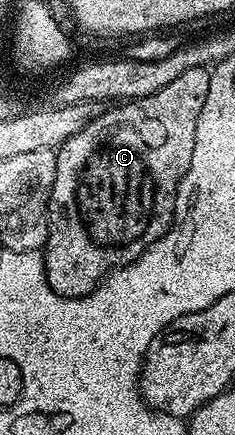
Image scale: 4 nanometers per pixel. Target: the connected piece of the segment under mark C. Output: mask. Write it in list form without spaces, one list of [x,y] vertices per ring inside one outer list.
[[[201,65],[190,67],[190,71],[182,71],[182,75],[174,79],[174,83],[166,83],[162,91],[154,91],[154,95],[134,97],[130,101],[116,103],[105,108],[82,132],[60,146],[56,153],[56,178],[52,188],[52,197],[48,200],[48,240],[44,242],[42,250],[44,270],[48,273],[48,284],[55,293],[61,293],[63,297],[84,297],[101,284],[113,269],[136,261],[153,243],[167,235],[176,214],[176,192],[190,167],[190,159],[194,159],[198,119],[202,115],[202,103],[206,103],[206,91],[210,91],[211,78],[212,74],[207,68]]]

